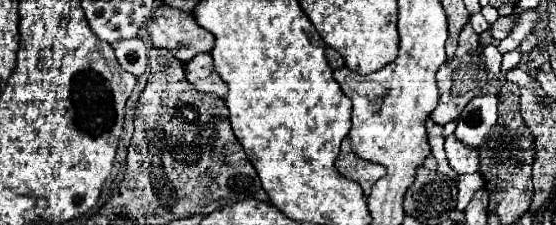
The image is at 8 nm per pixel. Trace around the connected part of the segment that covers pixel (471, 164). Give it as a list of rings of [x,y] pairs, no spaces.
[[[454,133],[446,137],[446,157],[448,157],[450,167],[456,173],[476,173],[478,171],[478,151],[458,141]]]

